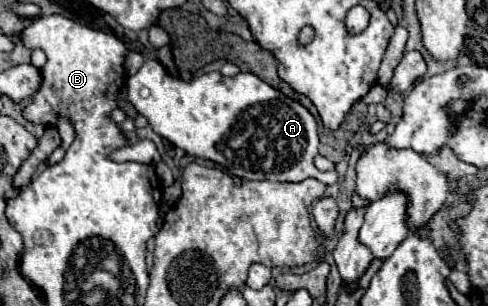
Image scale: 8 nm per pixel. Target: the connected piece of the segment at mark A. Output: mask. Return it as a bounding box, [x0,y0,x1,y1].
[126,59,338,185]

